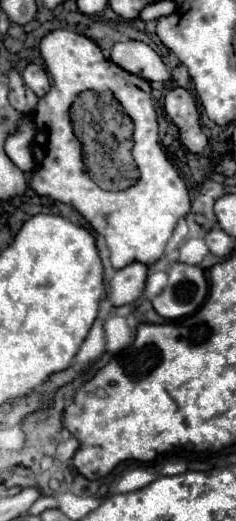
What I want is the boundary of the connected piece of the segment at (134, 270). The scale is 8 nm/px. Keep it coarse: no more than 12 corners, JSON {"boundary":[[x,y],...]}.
{"boundary":[[139,262],[117,270],[111,278],[115,306],[137,300],[147,270]]}

